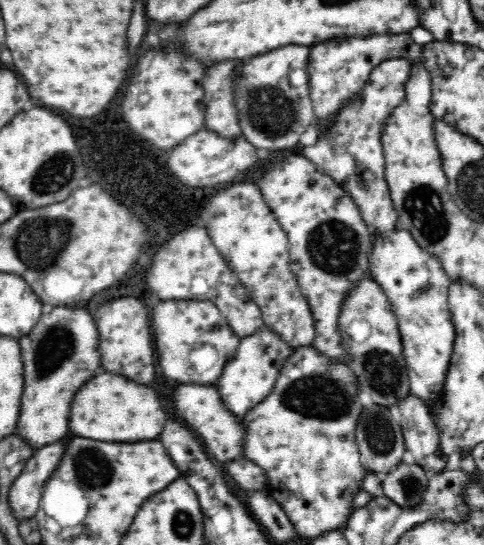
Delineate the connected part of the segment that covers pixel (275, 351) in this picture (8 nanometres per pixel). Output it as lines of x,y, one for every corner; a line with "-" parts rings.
264,323
255,330
255,333
241,337
235,359
229,361
223,371
223,377
217,383
219,393
227,397
227,405
231,405
235,413
245,415
249,409
253,409
257,403
261,403
267,395
273,392
285,363
291,359
293,353
294,347
289,345
277,330
271,330

